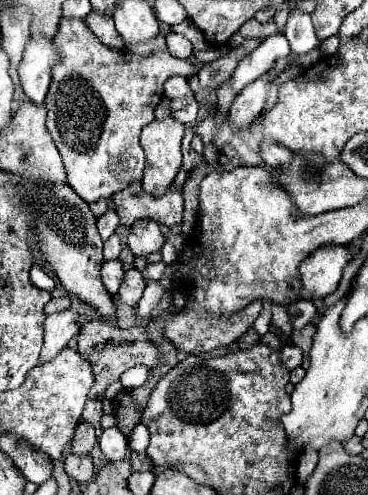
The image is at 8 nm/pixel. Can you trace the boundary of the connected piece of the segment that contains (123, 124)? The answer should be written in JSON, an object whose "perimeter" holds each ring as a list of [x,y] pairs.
{"perimeter":[[[62,18],[54,40],[62,50],[62,62],[52,70],[52,84],[44,100],[48,110],[46,126],[50,128],[54,144],[62,156],[68,176],[66,182],[82,200],[86,200],[86,204],[92,204],[102,198],[110,198],[132,182],[142,180],[144,150],[140,146],[140,132],[144,126],[154,122],[154,110],[162,98],[164,82],[172,76],[192,78],[198,70],[188,60],[170,56],[167,49],[138,56],[128,50],[108,48],[92,34],[86,22],[78,18]]]}

